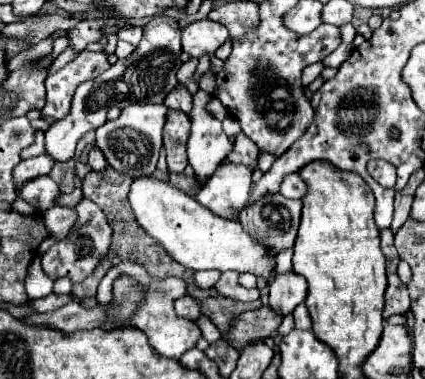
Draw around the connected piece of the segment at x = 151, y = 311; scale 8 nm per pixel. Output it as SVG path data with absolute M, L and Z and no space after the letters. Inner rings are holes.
M127 261L127 263L121 263L121 265L113 267L113 269L103 277L103 281L101 281L101 285L99 285L99 291L97 291L97 301L99 301L99 305L103 305L103 307L109 307L109 305L111 305L111 301L101 301L101 299L111 297L113 283L115 283L115 279L121 277L121 275L127 275L127 277L131 277L133 281L139 281L139 283L143 285L143 289L147 289L147 291L145 291L147 297L145 297L145 301L139 303L139 307L135 309L135 313L133 313L123 325L119 325L119 327L135 327L135 329L141 329L141 331L147 335L149 345L151 345L159 355L169 357L169 359L179 359L187 349L195 347L197 339L201 337L199 327L197 327L193 321L189 321L189 319L179 319L177 313L175 313L175 309L173 309L175 299L179 299L179 297L185 295L185 285L183 285L183 281L179 281L179 279L175 279L175 277L167 277L167 279L163 279L163 281L155 281L155 279L151 279L151 277L147 275L147 271L141 271L141 269L139 269L139 263Z

